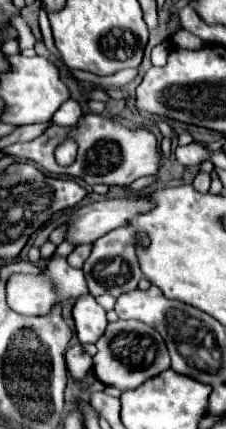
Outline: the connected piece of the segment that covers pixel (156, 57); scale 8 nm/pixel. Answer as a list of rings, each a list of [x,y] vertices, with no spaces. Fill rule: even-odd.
[[[163,42],[154,47],[151,52],[151,62],[153,66],[161,67],[167,62],[167,56],[170,51],[170,43]]]

